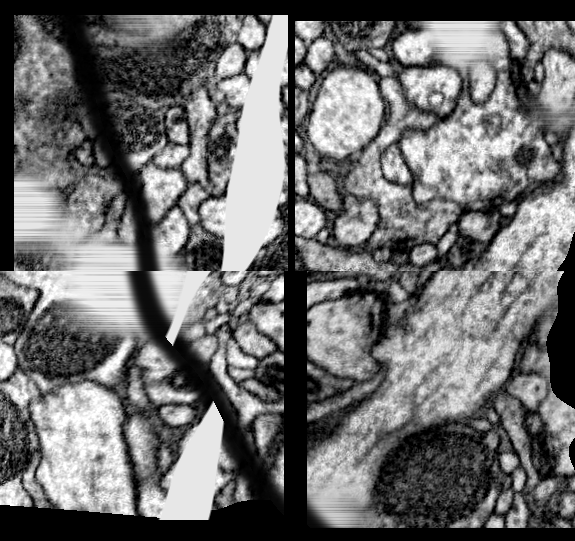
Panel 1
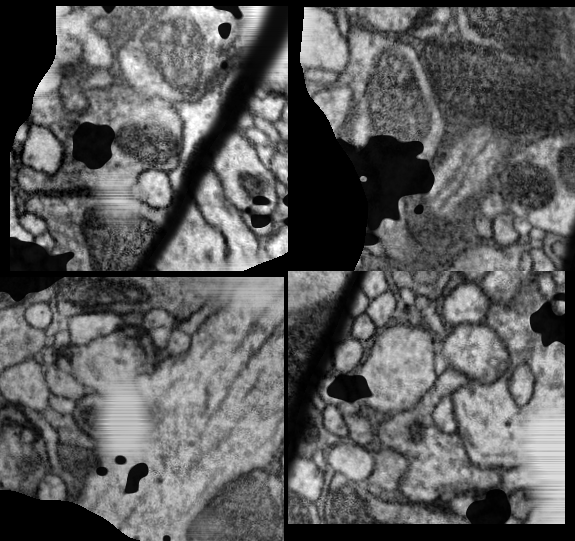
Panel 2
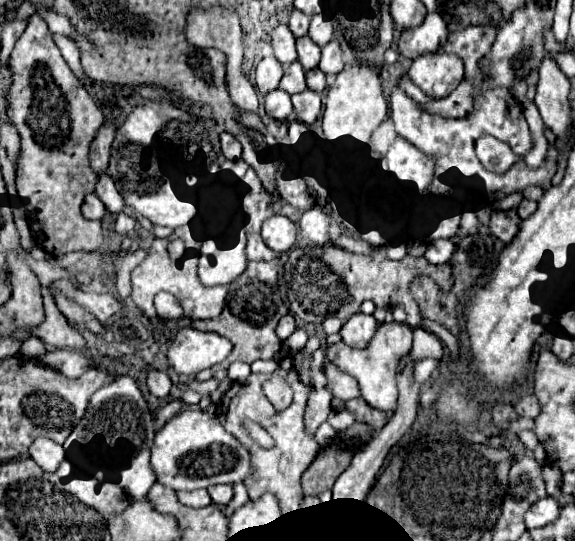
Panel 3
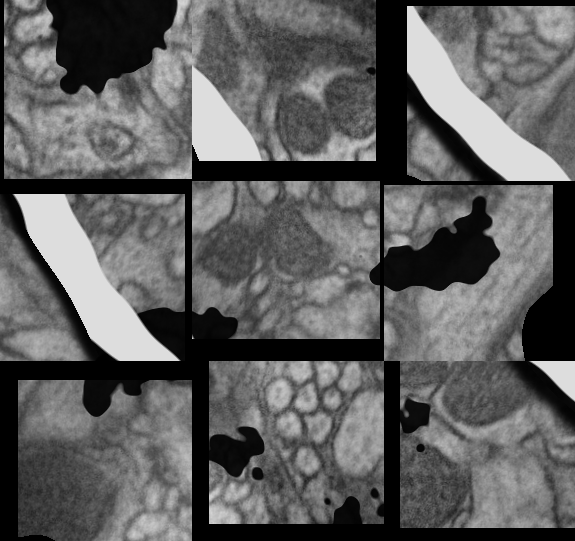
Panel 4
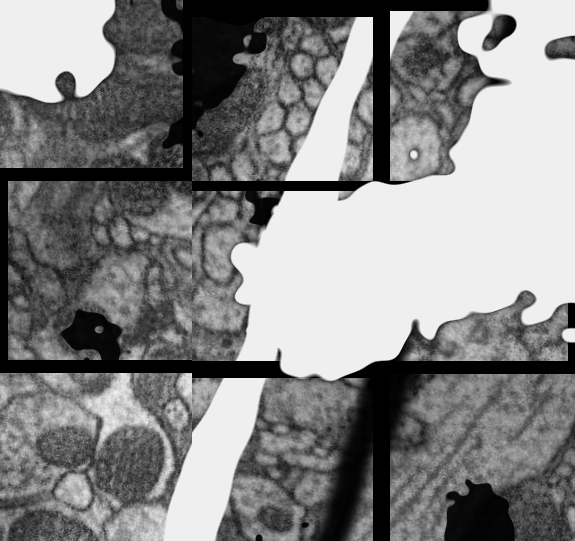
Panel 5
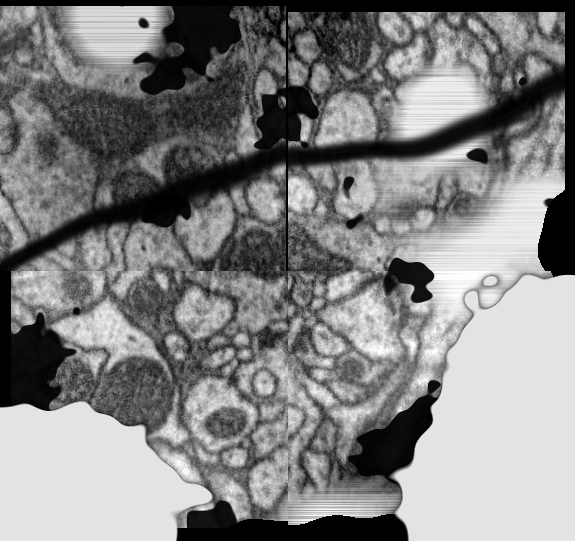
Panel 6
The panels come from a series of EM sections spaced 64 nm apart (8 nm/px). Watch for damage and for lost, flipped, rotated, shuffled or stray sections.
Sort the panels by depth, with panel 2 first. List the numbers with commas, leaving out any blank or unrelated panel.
2, 5, 1, 6, 4, 3

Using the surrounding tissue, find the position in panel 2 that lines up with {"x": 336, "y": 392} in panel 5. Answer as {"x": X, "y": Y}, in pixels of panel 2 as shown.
{"x": 17, "y": 331}

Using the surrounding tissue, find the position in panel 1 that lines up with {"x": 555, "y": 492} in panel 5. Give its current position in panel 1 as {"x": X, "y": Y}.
{"x": 491, "y": 440}

